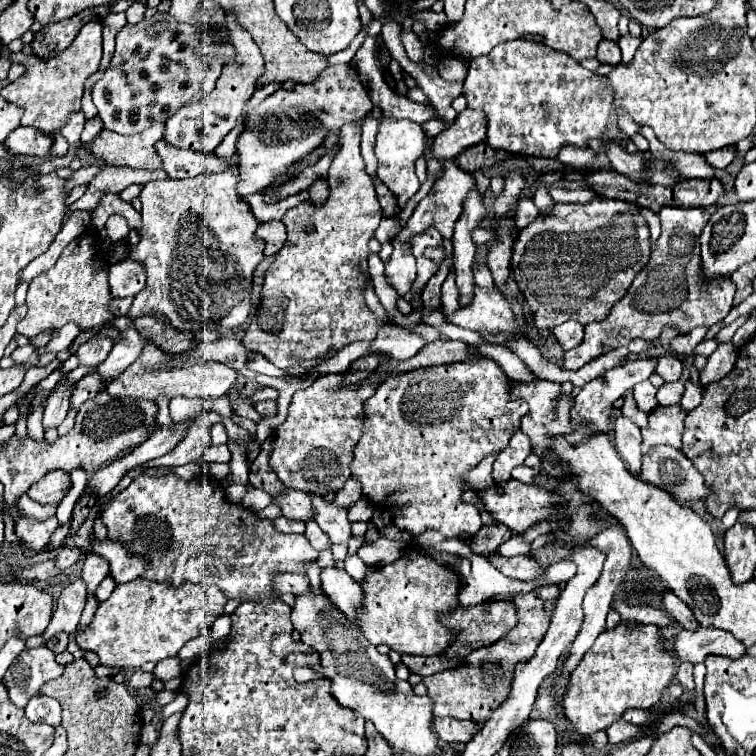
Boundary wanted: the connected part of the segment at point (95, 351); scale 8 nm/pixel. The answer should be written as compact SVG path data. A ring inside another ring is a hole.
M99 336L97 340L91 338L89 342L81 344L77 348L77 356L81 358L81 366L97 366L97 364L101 364L109 356L113 344L115 342L109 336Z

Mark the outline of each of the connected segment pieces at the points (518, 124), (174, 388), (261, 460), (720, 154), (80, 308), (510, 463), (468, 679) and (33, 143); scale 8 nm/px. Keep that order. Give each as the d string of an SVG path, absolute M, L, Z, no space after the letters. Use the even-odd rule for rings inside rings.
M527 38L503 42L495 46L489 56L473 58L465 78L463 96L467 98L469 108L483 110L487 114L487 144L491 148L535 158L557 158L565 144L587 148L587 140L603 138L607 118L611 114L605 76L597 76L591 70L581 68L571 56L553 52L553 48Z
M155 344L145 346L145 352L131 364L121 376L117 376L109 386L107 392L113 398L149 398L155 400L159 394L167 394L169 398L173 396L185 396L185 398L219 398L229 392L229 388L237 380L237 372L225 364L219 362L205 362L205 364L195 364L191 368L171 368L171 370L159 370L159 366L167 360L171 360L175 354L165 354L161 352Z
M269 436L261 444L261 452L259 452L259 456L255 458L255 462L251 464L251 470L249 470L249 482L255 488L263 488L271 496L277 496L283 490L283 484L277 480L275 472L269 468L269 454L273 450L273 438L275 436Z
M729 146L729 148L721 148L717 152L709 152L709 156L705 156L707 162L713 166L713 168L719 168L719 170L725 170L733 158L735 158L735 148Z
M79 236L69 244L57 264L49 268L47 272L39 274L31 280L27 290L27 316L21 320L21 334L27 338L35 338L43 330L57 330L69 322L77 322L81 330L105 326L115 316L109 310L111 302L111 290L107 282L107 272L101 270L93 274L91 266L95 260L95 254L99 250L97 236Z
M515 432L515 436L511 438L511 442L507 444L507 448L499 454L499 458L495 460L493 464L493 480L495 482L505 482L509 480L509 472L517 466L517 464L523 464L523 460L531 454L531 448L529 448L529 438L523 434L523 432Z
M541 586L535 588L529 594L517 594L511 600L517 604L517 616L519 624L509 632L505 638L501 638L497 644L489 648L481 648L477 652L471 652L467 656L467 664L453 670L443 670L439 674L423 678L423 684L427 686L427 696L433 700L433 716L455 718L455 708L497 708L497 704L505 702L505 696L509 696L509 684L513 680L513 672L517 662L529 660L533 656L535 648L543 640L547 628L549 628L549 616L545 614L545 602L559 598L557 586Z
M17 128L7 136L5 148L11 156L47 156L51 142L53 138L45 132L37 132L35 128Z

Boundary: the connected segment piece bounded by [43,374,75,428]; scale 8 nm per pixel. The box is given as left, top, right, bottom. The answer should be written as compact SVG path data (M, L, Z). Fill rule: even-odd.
M65 374L61 378L61 382L57 384L57 388L53 390L53 394L49 396L49 400L47 400L45 416L43 416L43 428L59 426L63 422L63 418L67 416L67 410L69 410L73 390L75 390L75 382L69 382L67 374Z

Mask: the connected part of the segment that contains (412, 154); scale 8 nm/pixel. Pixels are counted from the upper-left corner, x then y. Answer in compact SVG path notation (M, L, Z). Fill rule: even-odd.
M393 118L381 120L375 148L373 148L377 156L377 168L379 168L377 176L397 198L399 212L407 206L407 202L417 194L421 186L415 176L415 160L423 154L423 150L425 150L425 132L421 130L419 124L413 124L411 120L393 120Z

